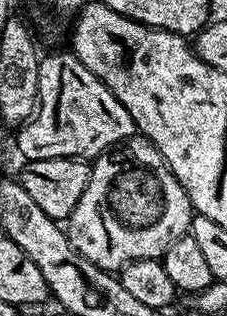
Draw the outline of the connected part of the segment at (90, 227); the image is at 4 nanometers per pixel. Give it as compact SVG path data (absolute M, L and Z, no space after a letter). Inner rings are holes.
M132 136L122 144L99 155L90 163L91 175L85 184L85 192L81 192L81 200L77 200L77 208L73 208L71 217L66 219L67 239L73 248L85 260L97 264L97 268L118 272L133 260L142 258L162 259L163 253L178 238L184 237L191 229L193 207L185 188L173 176L167 162L157 152L157 148L148 138Z

